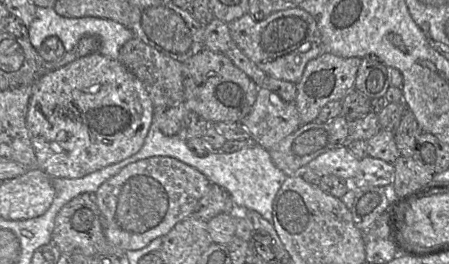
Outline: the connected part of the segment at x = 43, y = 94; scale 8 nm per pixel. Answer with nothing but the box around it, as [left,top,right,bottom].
[26,53,154,178]

